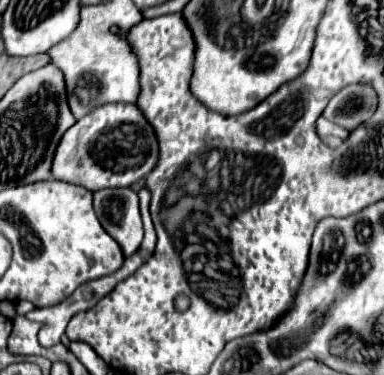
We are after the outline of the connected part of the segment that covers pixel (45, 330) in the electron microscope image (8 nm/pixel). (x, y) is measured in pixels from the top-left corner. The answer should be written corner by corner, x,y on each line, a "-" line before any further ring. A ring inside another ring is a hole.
75,290
67,300
59,302
57,306
45,306
41,310
31,310
27,314
29,320
39,322
39,344
43,348
51,348
61,342
69,318
73,318
81,310
89,310
93,304
81,304
81,290

